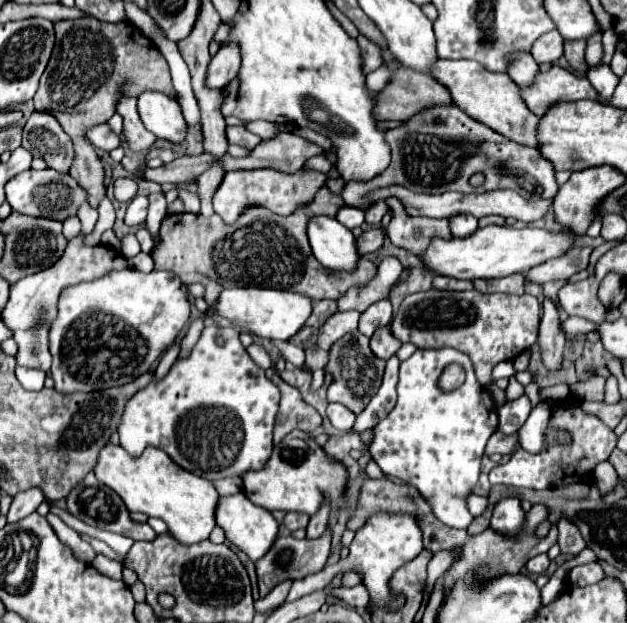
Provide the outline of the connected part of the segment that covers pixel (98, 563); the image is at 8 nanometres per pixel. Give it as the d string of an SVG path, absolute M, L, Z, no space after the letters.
M98 554L98 556L94 558L92 566L94 566L98 572L102 572L102 574L114 578L114 580L122 580L122 568L124 568L124 566L122 566L122 562L118 562L118 560L112 560L112 558L104 556L104 554Z

